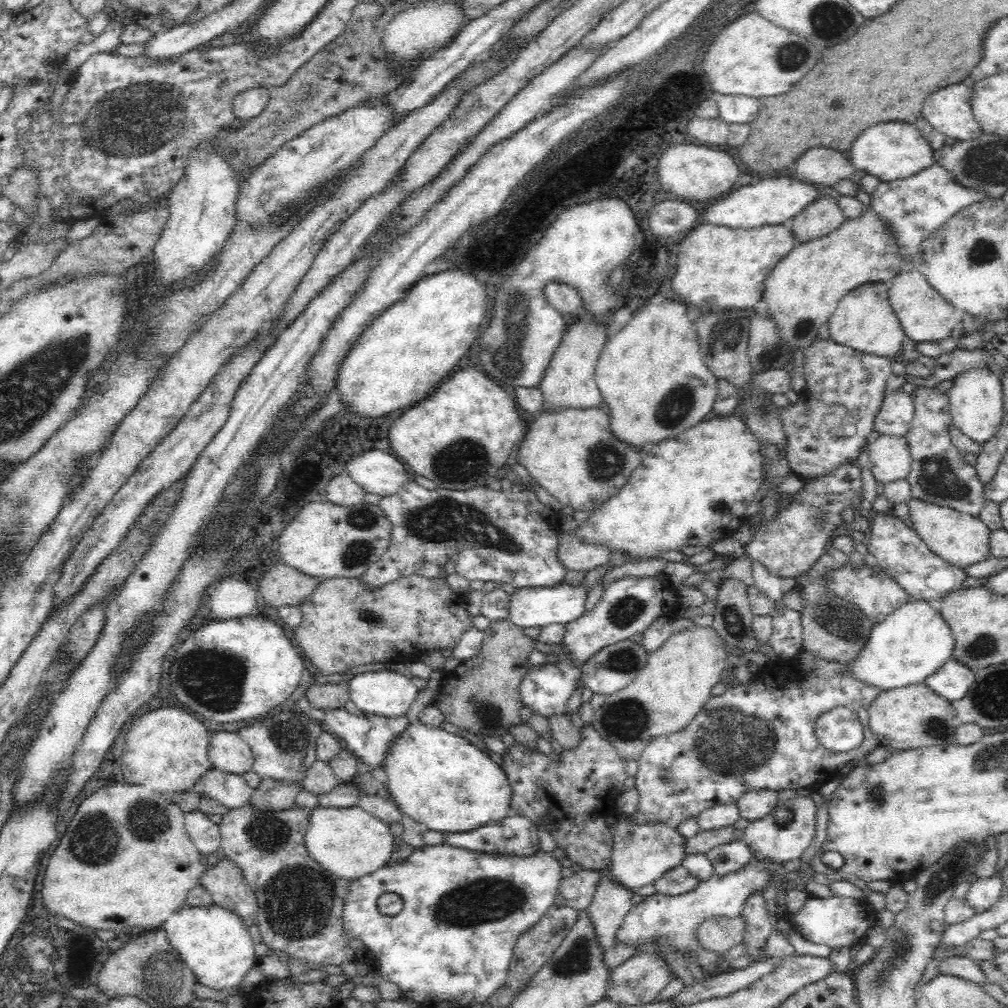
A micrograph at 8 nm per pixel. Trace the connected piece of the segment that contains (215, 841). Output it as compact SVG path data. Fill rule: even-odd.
M184 812L184 828L202 858L213 859L221 842L219 825L203 812Z

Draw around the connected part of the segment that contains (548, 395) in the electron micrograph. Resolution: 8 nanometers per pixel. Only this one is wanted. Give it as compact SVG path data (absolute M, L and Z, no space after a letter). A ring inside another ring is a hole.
M592 316L586 322L579 322L571 318L568 331L562 335L560 344L538 385L544 395L540 411L550 412L550 410L558 410L558 408L582 409L603 406L603 400L595 381L595 370L606 340L606 324L600 324L598 319L594 319Z

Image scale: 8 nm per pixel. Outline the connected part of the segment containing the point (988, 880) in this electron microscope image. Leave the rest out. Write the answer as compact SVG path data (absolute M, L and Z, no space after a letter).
M997 871L991 877L978 877L970 884L965 904L975 910L976 913L990 909L1002 896L1003 880Z

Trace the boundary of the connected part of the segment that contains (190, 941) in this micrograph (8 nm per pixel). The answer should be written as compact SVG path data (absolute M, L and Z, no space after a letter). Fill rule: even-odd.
M185 905L174 911L160 928L166 931L169 943L188 965L195 981L208 988L217 991L237 988L256 964L255 943L241 918L231 910L215 905L210 907Z

